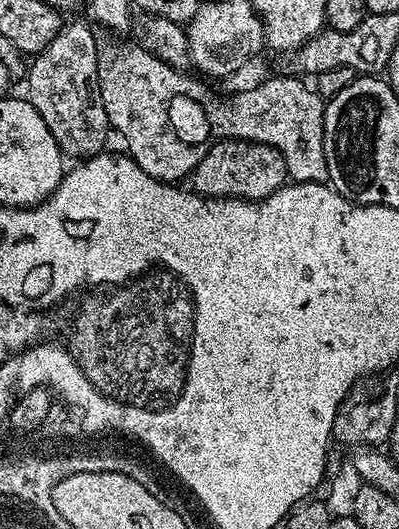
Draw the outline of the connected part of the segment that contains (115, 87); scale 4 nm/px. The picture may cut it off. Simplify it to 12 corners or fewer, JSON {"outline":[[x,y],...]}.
{"outline":[[137,43],[100,94],[127,156],[180,183],[214,143],[273,145],[328,181],[325,98],[268,77],[233,97]]}

